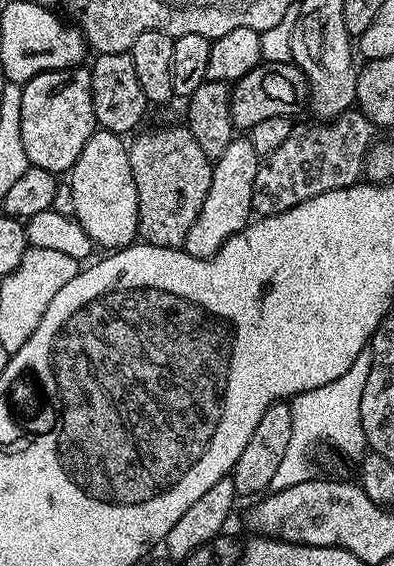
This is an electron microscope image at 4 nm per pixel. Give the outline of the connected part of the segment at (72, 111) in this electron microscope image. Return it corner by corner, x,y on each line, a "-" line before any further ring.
79,65
45,71
21,86
20,132
24,153
28,153
31,167
48,169
61,176
74,166
84,145
88,145
88,137
92,137
98,127
92,105
90,67

